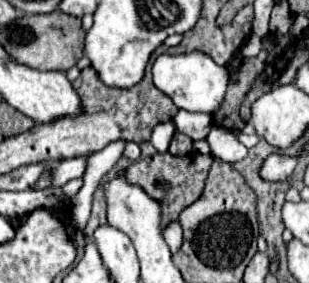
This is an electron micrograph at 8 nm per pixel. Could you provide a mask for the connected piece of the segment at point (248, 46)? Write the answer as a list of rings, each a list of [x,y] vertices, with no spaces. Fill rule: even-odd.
[[[252,33],[252,35],[246,39],[244,47],[242,47],[242,57],[252,57],[252,59],[256,59],[256,55],[260,53],[260,49],[262,49],[260,37],[256,37],[256,35]]]

